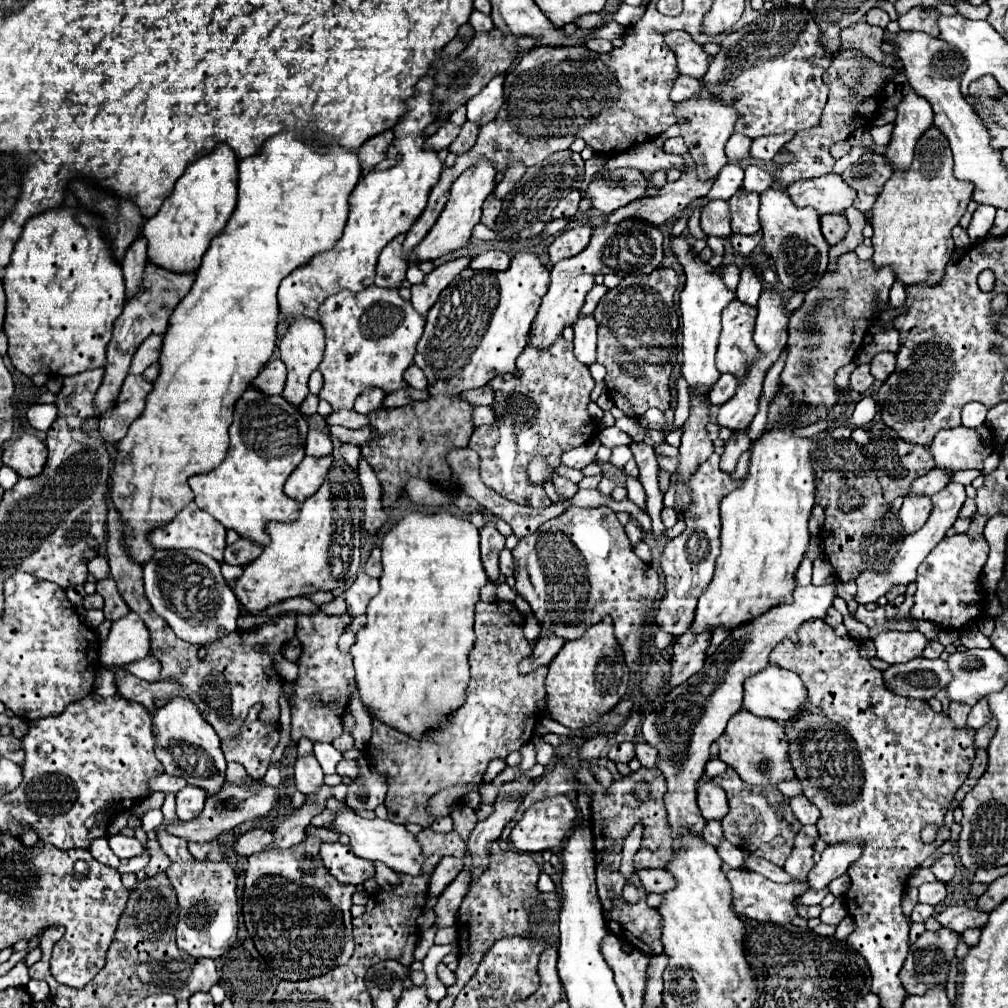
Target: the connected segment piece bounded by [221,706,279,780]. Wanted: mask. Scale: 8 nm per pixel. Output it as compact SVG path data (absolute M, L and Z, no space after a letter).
M253 706L245 720L245 726L241 728L241 734L221 744L225 760L243 764L247 774L255 780L265 776L271 754L279 742L279 726L261 724L257 714L259 710L255 710Z

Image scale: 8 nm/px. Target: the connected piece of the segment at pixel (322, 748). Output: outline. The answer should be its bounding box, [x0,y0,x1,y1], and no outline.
[313,742,343,774]

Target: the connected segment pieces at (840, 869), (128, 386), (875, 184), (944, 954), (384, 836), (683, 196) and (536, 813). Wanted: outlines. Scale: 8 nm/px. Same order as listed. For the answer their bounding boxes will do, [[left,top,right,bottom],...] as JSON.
[[809,840,861,890],[99,374,153,442],[843,152,893,212],[899,928,959,994],[327,800,423,876],[609,168,715,226],[511,794,577,852]]

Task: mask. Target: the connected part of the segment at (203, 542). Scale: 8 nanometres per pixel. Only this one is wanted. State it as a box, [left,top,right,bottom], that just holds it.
[147,502,225,562]

